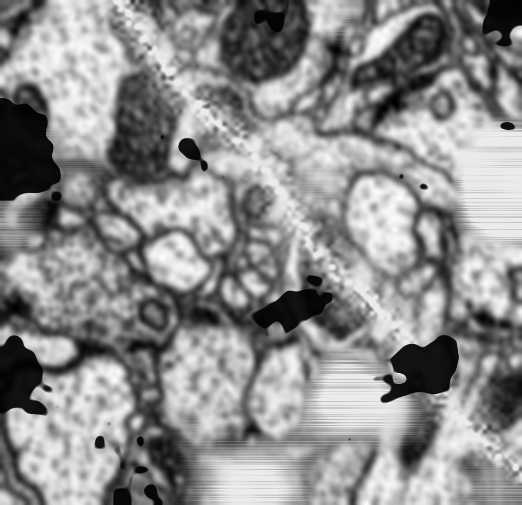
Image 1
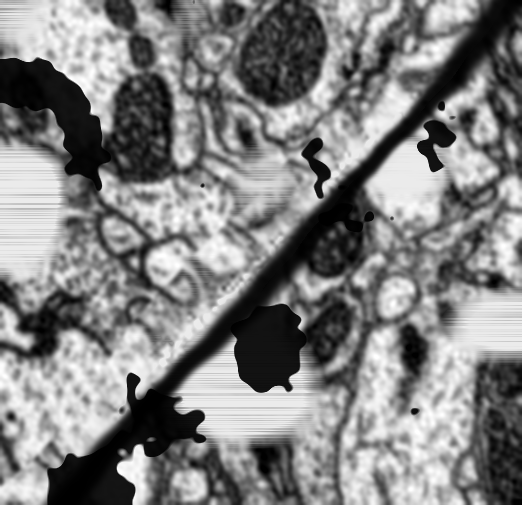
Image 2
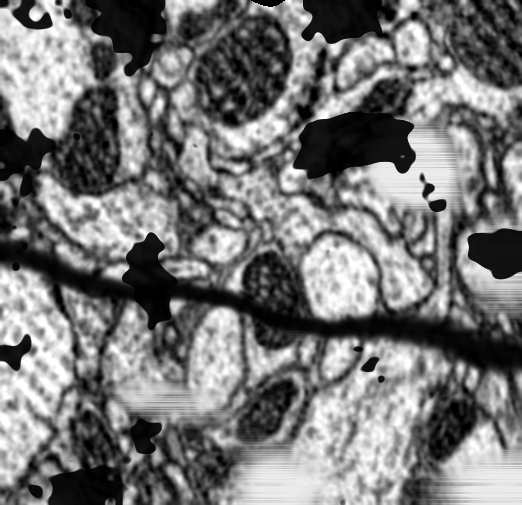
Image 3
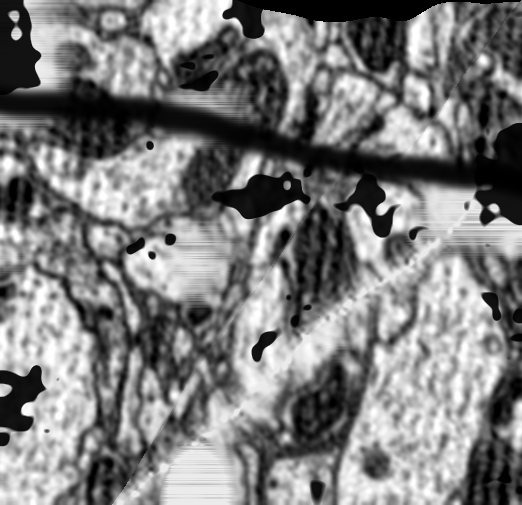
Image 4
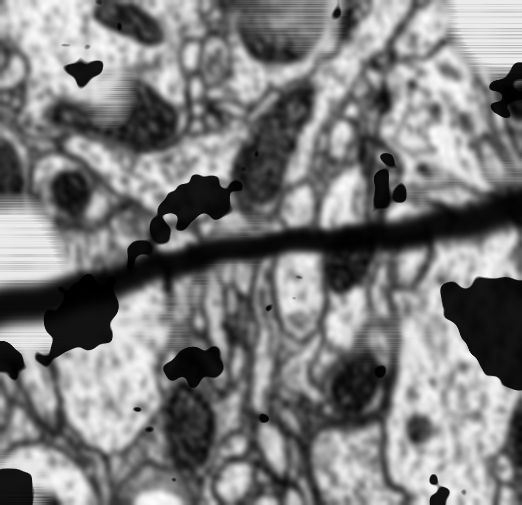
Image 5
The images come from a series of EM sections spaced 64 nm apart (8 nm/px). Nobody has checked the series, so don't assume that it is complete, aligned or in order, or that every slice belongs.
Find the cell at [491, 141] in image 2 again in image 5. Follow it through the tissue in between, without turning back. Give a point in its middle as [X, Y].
[431, 107]

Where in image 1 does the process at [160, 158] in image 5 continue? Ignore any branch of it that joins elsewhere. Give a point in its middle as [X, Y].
[200, 204]

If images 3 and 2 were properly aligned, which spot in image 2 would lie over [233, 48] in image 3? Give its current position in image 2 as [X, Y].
[270, 32]

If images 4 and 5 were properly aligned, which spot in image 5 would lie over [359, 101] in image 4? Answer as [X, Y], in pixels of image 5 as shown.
[400, 3]

